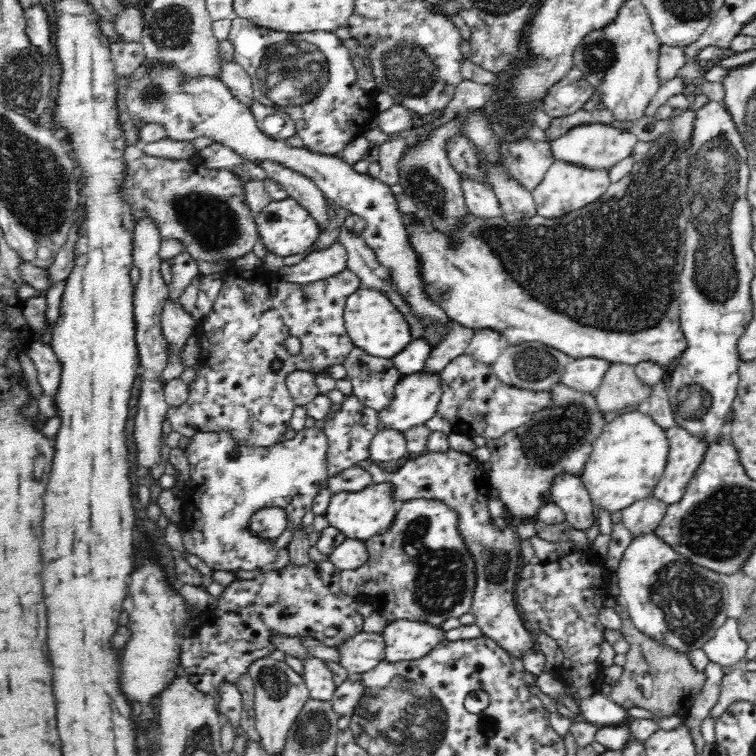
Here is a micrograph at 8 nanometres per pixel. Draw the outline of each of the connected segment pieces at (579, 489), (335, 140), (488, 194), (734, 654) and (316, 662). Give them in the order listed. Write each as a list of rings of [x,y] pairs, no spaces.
[[[562,475],[554,480],[552,500],[562,509],[565,522],[580,532],[598,526],[591,496],[579,476]]]
[[[236,16],[231,20],[227,39],[234,45],[233,59],[242,65],[252,80],[254,100],[264,106],[271,106],[274,112],[289,115],[295,121],[296,135],[310,151],[338,156],[354,138],[372,130],[372,121],[379,115],[376,104],[379,92],[362,90],[360,76],[352,64],[348,46],[334,32],[290,34],[257,27],[250,19]]]
[[[459,175],[459,183],[466,200],[468,214],[480,217],[502,217],[500,203],[487,183],[482,183],[476,177],[464,177],[464,175]]]
[[[728,618],[715,636],[709,640],[706,649],[709,660],[720,666],[736,664],[742,660],[747,651],[747,643],[738,633],[737,620]]]
[[[308,656],[301,661],[304,670],[303,680],[309,691],[310,698],[331,702],[336,684],[332,679],[332,671],[327,663],[315,656]]]

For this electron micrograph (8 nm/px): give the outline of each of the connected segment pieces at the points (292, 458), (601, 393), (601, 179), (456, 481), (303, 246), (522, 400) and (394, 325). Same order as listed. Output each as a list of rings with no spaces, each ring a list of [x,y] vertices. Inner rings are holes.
[[[315,426],[302,429],[292,439],[263,447],[242,443],[229,429],[195,432],[190,437],[188,446],[182,448],[191,472],[186,484],[186,506],[179,523],[186,552],[200,558],[214,572],[261,570],[263,566],[274,563],[278,552],[287,547],[304,514],[310,512],[313,498],[327,484],[327,446],[327,436],[323,429]],[[264,508],[281,508],[287,518],[286,528],[273,539],[256,535],[250,529],[252,516]]]
[[[612,363],[596,390],[600,410],[622,415],[628,408],[646,405],[654,392],[654,385],[642,383],[635,368],[626,363]]]
[[[555,160],[544,173],[540,184],[531,191],[535,200],[537,216],[547,220],[562,218],[570,212],[592,206],[611,185],[608,171],[591,171]]]
[[[448,448],[442,451],[428,451],[416,458],[407,457],[395,472],[385,472],[368,459],[357,462],[355,467],[369,472],[373,484],[389,484],[394,502],[426,499],[440,501],[446,507],[454,509],[458,534],[462,537],[466,551],[474,558],[476,584],[470,613],[475,617],[475,624],[484,635],[496,641],[516,658],[521,658],[524,651],[532,649],[534,642],[530,631],[518,614],[514,601],[518,566],[521,566],[520,557],[523,557],[520,545],[522,540],[513,524],[507,528],[496,528],[489,509],[492,488],[481,462],[469,453]]]
[[[292,198],[271,202],[255,216],[257,231],[260,234],[260,242],[264,242],[264,248],[270,254],[276,254],[280,258],[292,256],[293,254],[305,253],[315,244],[319,234],[314,219],[306,213],[306,209],[300,207]]]
[[[468,353],[454,357],[439,374],[439,396],[435,414],[451,424],[451,432],[462,432],[468,436],[482,436],[485,440],[500,439],[507,432],[531,420],[531,416],[550,402],[549,392],[536,392],[527,388],[510,386],[498,379],[491,365],[476,360]]]
[[[361,286],[346,299],[343,319],[347,335],[354,347],[371,356],[391,359],[412,342],[407,320],[384,293]]]

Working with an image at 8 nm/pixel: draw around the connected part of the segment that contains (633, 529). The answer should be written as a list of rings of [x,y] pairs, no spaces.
[[[654,497],[638,500],[625,508],[622,513],[622,522],[633,538],[648,536],[655,532],[655,528],[666,512],[667,504],[660,503]]]

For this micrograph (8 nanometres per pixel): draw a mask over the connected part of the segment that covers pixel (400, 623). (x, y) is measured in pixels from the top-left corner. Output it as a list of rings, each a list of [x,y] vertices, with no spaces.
[[[401,619],[389,623],[380,634],[384,643],[383,660],[397,663],[422,658],[444,639],[443,632],[417,621]]]

